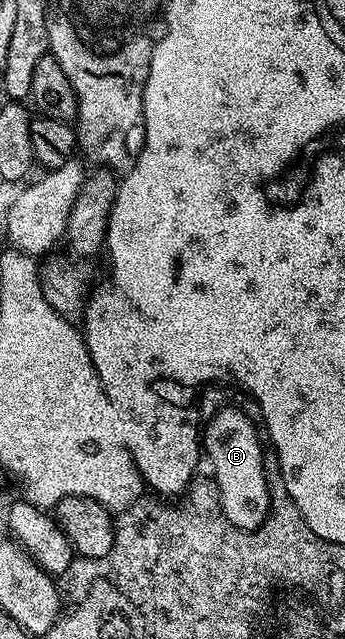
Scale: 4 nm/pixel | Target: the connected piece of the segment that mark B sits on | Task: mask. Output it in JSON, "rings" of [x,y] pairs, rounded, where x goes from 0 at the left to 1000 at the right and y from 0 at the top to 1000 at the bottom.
{"rings":[[[649,645],[614,664],[614,670],[591,670],[586,701],[620,736],[614,748],[626,754],[649,809],[696,831],[745,829],[786,800],[788,778],[788,767],[780,767],[771,745],[759,739],[759,689],[736,689],[730,670],[696,648]]]}

